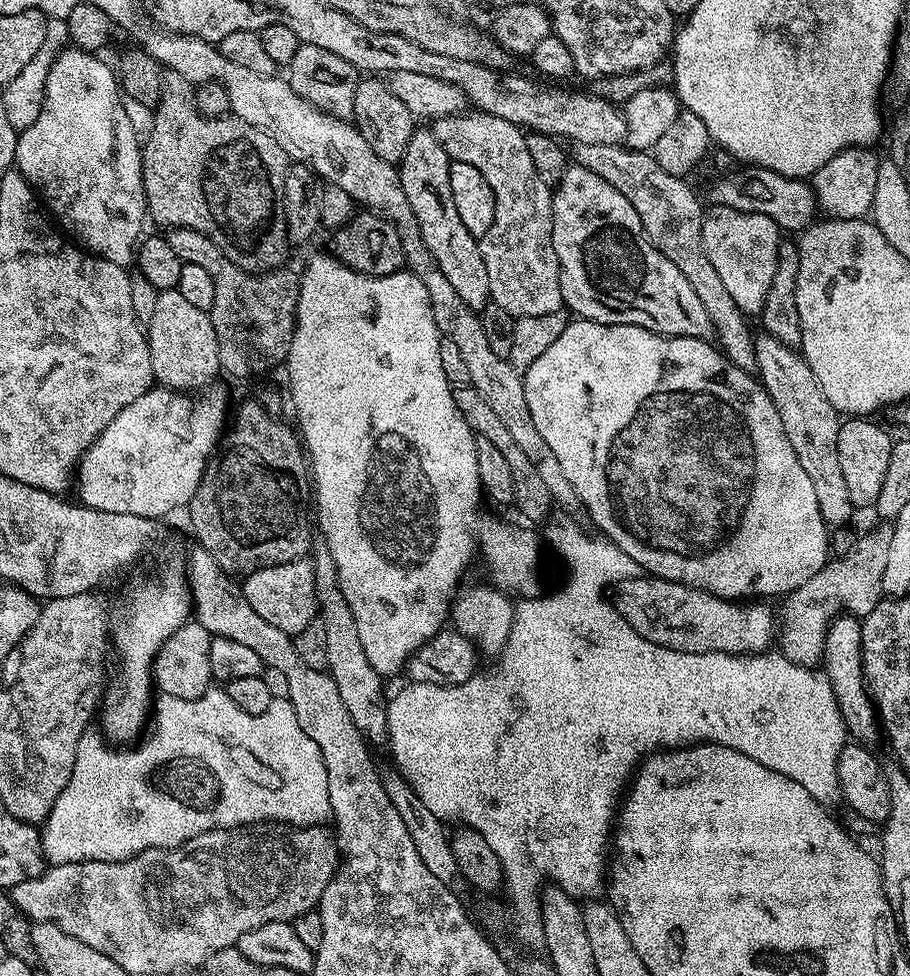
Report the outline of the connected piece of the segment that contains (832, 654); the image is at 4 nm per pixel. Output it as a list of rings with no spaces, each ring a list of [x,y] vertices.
[[[841,614],[832,621],[826,634],[822,671],[830,678],[838,710],[844,719],[847,735],[856,742],[869,742],[878,736],[878,713],[872,697],[868,694],[868,685],[864,678],[864,655],[862,654],[862,634],[860,620],[855,616]]]

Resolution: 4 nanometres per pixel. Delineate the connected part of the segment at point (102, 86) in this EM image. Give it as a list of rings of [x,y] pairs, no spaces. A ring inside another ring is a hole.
[[[75,46],[63,49],[46,79],[45,102],[37,121],[17,135],[14,168],[25,176],[47,211],[52,211],[60,219],[61,226],[65,228],[63,231],[77,245],[83,246],[91,255],[128,268],[134,260],[134,249],[145,231],[148,211],[140,165],[142,140],[134,126],[130,126],[130,118],[126,118],[124,96],[113,65],[111,68],[100,59],[104,58],[83,52]]]

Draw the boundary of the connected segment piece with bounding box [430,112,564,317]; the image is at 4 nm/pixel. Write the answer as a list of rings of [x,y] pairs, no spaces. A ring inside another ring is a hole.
[[[476,112],[469,114],[461,114],[459,116],[447,116],[441,120],[435,121],[431,125],[431,132],[434,138],[438,138],[438,142],[442,142],[442,150],[446,150],[448,159],[458,162],[470,162],[470,166],[475,166],[482,173],[482,178],[486,178],[486,182],[490,182],[490,190],[494,190],[494,222],[490,226],[490,230],[486,230],[486,234],[479,237],[480,249],[482,250],[482,262],[486,262],[486,275],[490,278],[490,300],[491,303],[502,306],[502,310],[506,310],[511,316],[537,316],[538,314],[550,314],[551,312],[561,311],[564,299],[562,298],[562,290],[560,289],[560,263],[558,262],[558,254],[554,254],[554,242],[552,241],[552,193],[553,189],[546,182],[542,182],[542,178],[538,178],[538,174],[534,170],[534,161],[530,159],[530,150],[526,150],[526,142],[524,141],[525,133],[519,127],[510,122],[506,122],[502,118],[494,118],[489,112]]]

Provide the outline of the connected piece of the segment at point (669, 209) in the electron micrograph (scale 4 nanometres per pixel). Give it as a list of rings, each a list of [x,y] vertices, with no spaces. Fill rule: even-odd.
[[[586,144],[579,152],[579,163],[610,182],[610,186],[621,192],[630,206],[634,206],[644,227],[644,235],[659,252],[670,258],[670,262],[674,262],[674,266],[678,266],[678,271],[686,277],[686,282],[690,282],[698,298],[702,298],[702,306],[710,316],[720,351],[743,372],[752,372],[756,366],[754,332],[748,329],[749,317],[744,315],[738,302],[730,298],[722,277],[706,254],[702,242],[702,222],[706,208],[700,205],[695,190],[687,184],[689,181],[674,174],[666,174],[666,170],[658,166],[655,155],[644,150],[633,150],[620,144]]]

